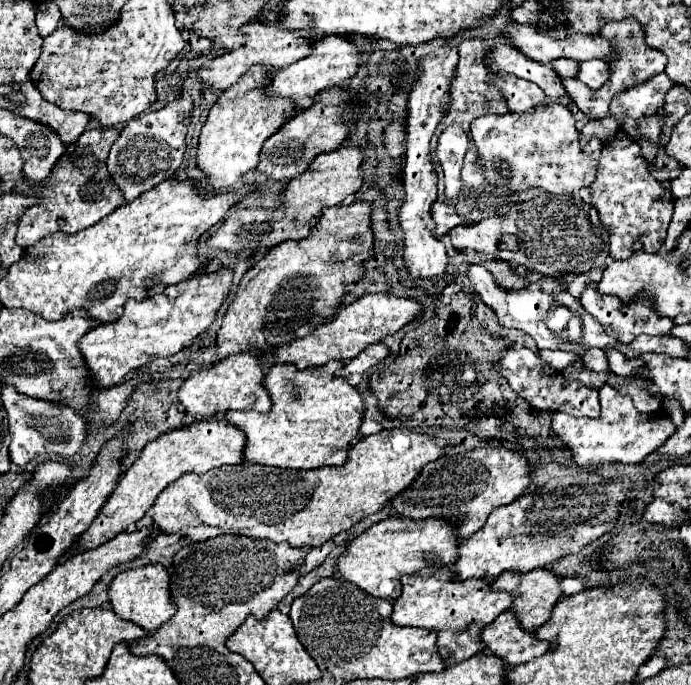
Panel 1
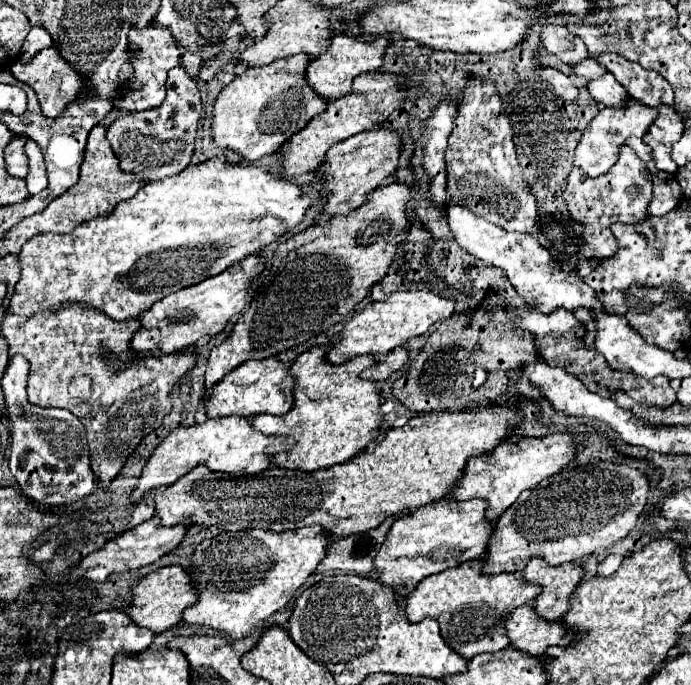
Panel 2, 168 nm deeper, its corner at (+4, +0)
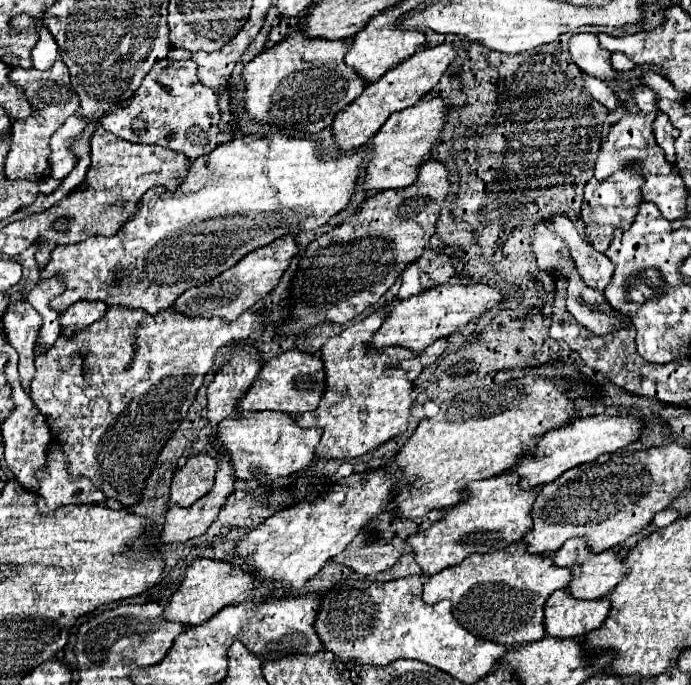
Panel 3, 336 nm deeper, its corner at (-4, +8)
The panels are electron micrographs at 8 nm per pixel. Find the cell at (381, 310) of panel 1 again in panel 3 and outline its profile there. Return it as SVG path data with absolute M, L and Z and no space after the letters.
M438 284L434 288L428 288L420 294L414 294L406 300L396 302L380 330L372 336L374 348L384 346L402 346L412 352L422 352L426 346L430 346L438 338L446 338L452 332L458 332L462 326L466 326L470 320L480 318L488 308L498 304L502 300L502 294L486 284Z

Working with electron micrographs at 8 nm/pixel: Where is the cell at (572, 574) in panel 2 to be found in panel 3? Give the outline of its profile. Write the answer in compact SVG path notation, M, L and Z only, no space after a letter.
M568 540L560 550L556 550L552 554L552 560L556 566L564 566L572 572L572 580L568 584L568 592L572 594L572 598L578 600L596 600L604 594L608 594L624 576L626 566L622 564L622 560L616 558L614 550L606 550L600 554L594 554L588 544L584 540Z

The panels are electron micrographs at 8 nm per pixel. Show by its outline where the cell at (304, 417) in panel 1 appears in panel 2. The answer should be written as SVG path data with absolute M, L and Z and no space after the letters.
M328 344L314 346L290 368L296 378L294 386L294 406L284 416L254 416L250 422L256 430L274 436L296 438L296 448L292 452L276 456L274 464L298 470L322 470L336 464L344 464L372 444L380 434L380 406L382 394L372 380L362 380L358 374L372 366L374 356L360 356L342 366L330 364L326 360Z

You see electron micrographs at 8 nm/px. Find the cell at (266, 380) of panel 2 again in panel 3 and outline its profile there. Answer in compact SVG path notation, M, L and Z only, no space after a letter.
M286 350L280 356L266 362L252 388L248 388L246 396L236 402L238 412L258 412L258 410L280 410L286 414L304 414L314 410L324 394L324 366L318 356L306 354L302 350Z

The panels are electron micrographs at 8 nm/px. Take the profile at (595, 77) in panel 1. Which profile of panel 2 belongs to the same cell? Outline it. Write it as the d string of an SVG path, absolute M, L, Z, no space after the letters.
M608 72L602 78L596 78L588 84L588 92L592 94L592 98L596 98L598 102L602 102L608 108L624 108L624 104L630 100L628 92L624 92L624 88L620 88L620 82Z

